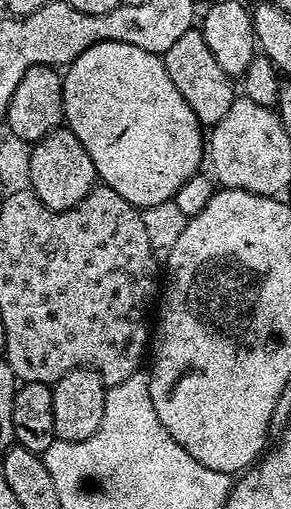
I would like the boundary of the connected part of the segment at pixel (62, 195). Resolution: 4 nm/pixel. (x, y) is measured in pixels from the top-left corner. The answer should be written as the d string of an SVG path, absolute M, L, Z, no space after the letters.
M64 125L57 127L37 143L31 144L29 181L30 190L51 211L70 209L79 199L85 199L98 183L94 161L90 161L90 153L86 153L86 149L82 149L82 141L78 141L78 137L74 137L74 133Z

